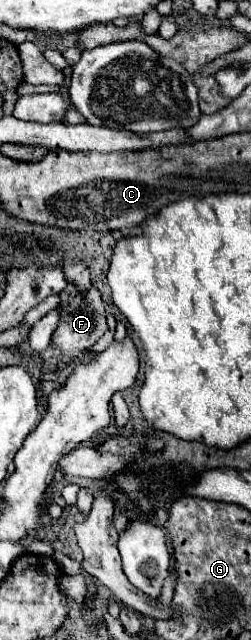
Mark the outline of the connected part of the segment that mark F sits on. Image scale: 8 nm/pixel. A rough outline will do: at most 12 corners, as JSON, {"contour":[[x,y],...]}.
{"contour":[[98,289],[60,293],[54,345],[66,359],[108,329]]}

